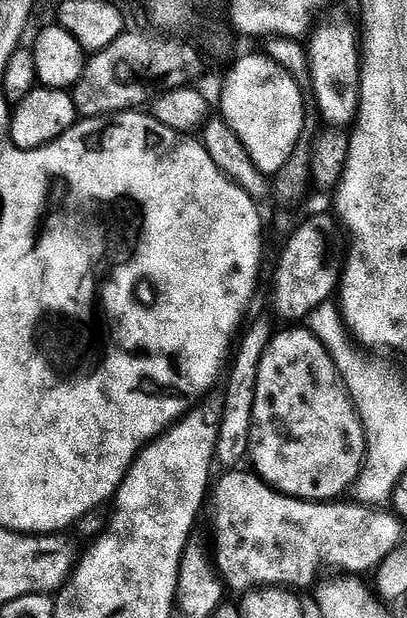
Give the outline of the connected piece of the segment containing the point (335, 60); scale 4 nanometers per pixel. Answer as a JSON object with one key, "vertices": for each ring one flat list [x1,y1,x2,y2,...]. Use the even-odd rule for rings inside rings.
{"vertices":[[340,24,319,28,311,37,308,64,312,67,312,92,316,95,316,108,329,128,348,130,356,123,360,109,360,58,358,36],[316,36,316,37,315,37],[313,39,313,40,312,40]]}

